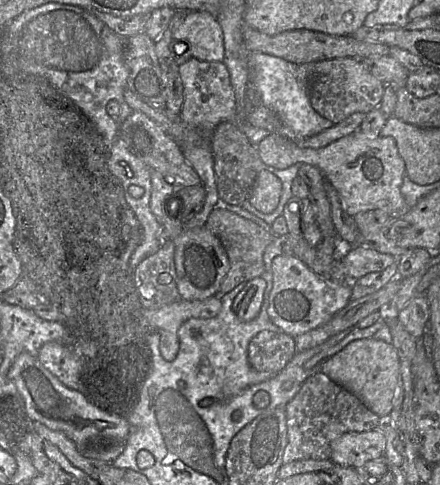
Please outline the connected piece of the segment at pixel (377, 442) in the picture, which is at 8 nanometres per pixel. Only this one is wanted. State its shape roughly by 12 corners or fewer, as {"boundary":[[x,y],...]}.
{"boundary":[[379,429],[349,432],[332,441],[334,464],[356,469],[383,459]]}

